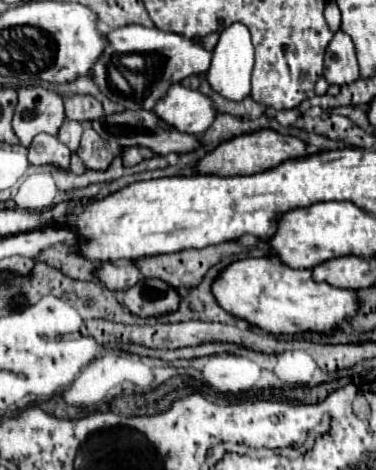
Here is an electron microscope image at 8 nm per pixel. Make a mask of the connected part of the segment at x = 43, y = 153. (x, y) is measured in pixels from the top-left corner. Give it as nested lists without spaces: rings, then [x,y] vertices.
[[[40,133],[34,137],[34,141],[28,147],[28,161],[32,165],[58,165],[62,169],[68,169],[70,165],[70,149],[58,141],[56,135]]]

